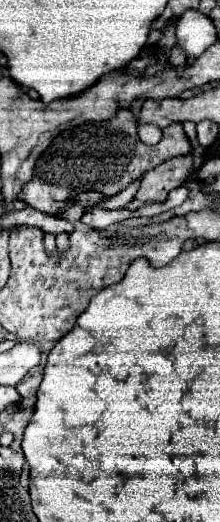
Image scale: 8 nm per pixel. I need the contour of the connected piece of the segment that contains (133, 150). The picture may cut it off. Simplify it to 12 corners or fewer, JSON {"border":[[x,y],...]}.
{"border":[[133,113],[67,129],[19,199],[59,215],[79,191],[111,197],[187,155],[183,123],[149,147]]}

